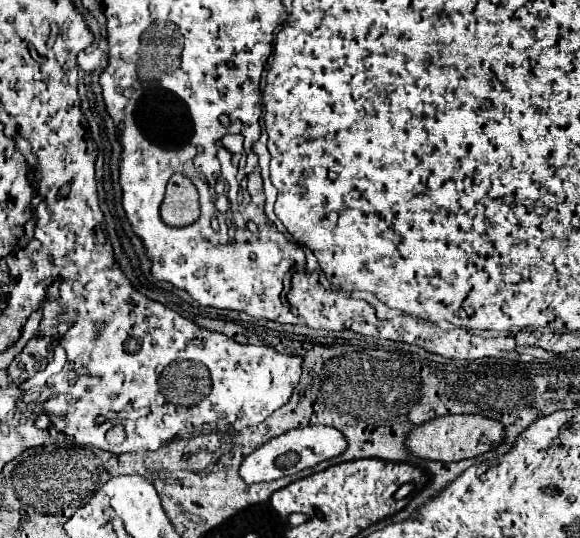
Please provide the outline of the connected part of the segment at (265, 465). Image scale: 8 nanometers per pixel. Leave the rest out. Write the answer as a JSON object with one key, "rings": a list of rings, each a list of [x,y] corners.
{"rings":[[[307,426],[307,428],[295,428],[289,430],[269,442],[265,442],[261,448],[257,448],[253,454],[249,454],[241,468],[239,474],[245,478],[245,482],[255,484],[255,482],[273,482],[281,476],[293,476],[301,470],[313,468],[323,460],[335,458],[347,450],[347,438],[331,426]]]}

